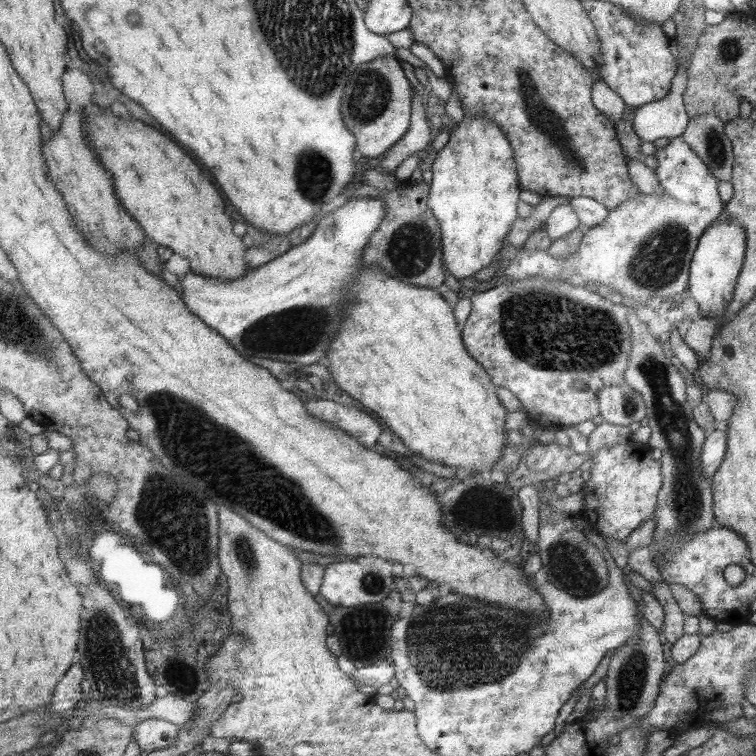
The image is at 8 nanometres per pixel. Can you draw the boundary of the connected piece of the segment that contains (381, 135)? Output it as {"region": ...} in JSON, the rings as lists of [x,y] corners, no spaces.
{"region":[[[381,55],[359,65],[353,78],[349,78],[349,86],[345,86],[345,94],[341,96],[341,118],[345,118],[345,126],[353,130],[357,151],[367,158],[377,156],[378,159],[408,133],[409,106],[412,106],[411,88],[399,62],[395,57]]]}

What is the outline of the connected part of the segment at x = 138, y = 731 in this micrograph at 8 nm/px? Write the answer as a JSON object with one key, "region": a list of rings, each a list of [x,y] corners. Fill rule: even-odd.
{"region":[[[147,718],[133,728],[135,731],[133,737],[140,752],[151,753],[173,744],[177,738],[177,728],[178,726],[166,720]]]}

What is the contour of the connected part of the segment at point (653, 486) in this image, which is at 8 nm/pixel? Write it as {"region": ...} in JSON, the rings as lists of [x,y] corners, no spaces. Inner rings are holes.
{"region":[[[629,440],[619,445],[603,445],[591,454],[585,453],[587,459],[591,460],[590,476],[581,489],[583,508],[578,515],[589,522],[604,541],[624,543],[629,533],[656,512],[662,480],[659,461],[649,458],[649,449],[647,444],[645,452],[644,444]]]}

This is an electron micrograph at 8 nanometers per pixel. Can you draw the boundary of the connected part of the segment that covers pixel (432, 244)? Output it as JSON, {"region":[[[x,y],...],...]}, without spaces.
{"region":[[[399,181],[397,190],[375,189],[370,185],[359,185],[352,198],[380,201],[385,210],[385,218],[377,225],[376,232],[369,237],[363,252],[364,266],[377,266],[390,278],[415,286],[435,289],[443,282],[441,263],[440,226],[427,206],[429,185],[417,185],[415,181]]]}

